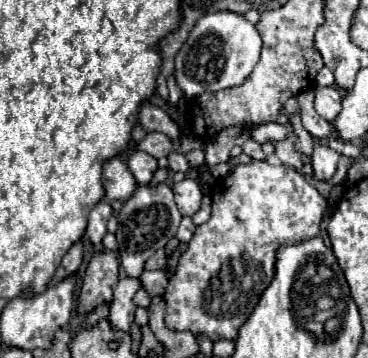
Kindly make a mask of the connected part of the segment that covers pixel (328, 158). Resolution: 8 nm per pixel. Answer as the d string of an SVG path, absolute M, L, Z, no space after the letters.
M316 143L314 151L312 151L312 157L310 157L312 177L316 181L328 181L336 173L338 159L340 159L340 155L334 149L330 149L324 143Z

